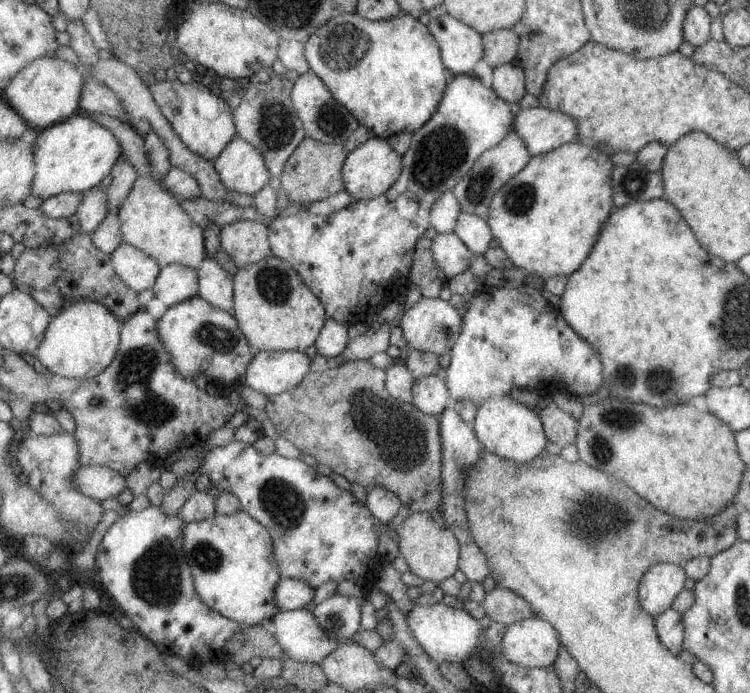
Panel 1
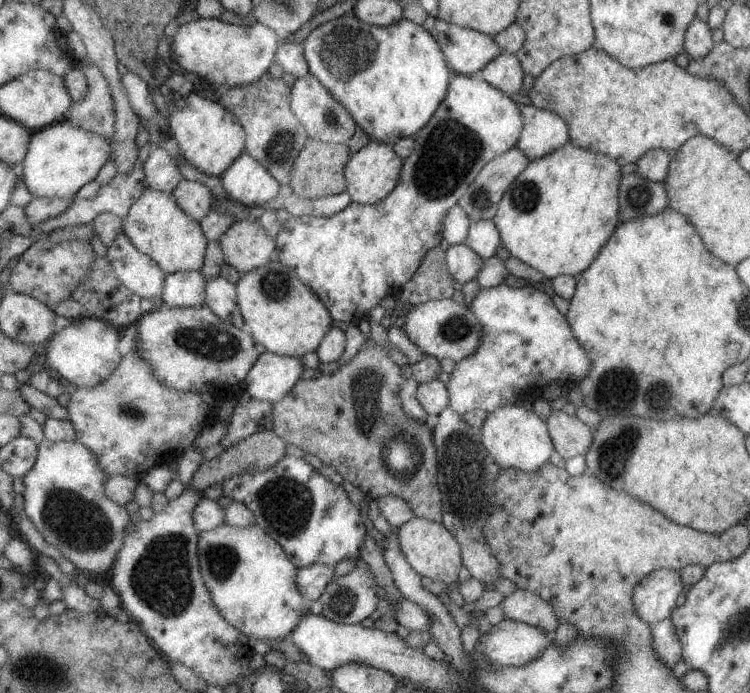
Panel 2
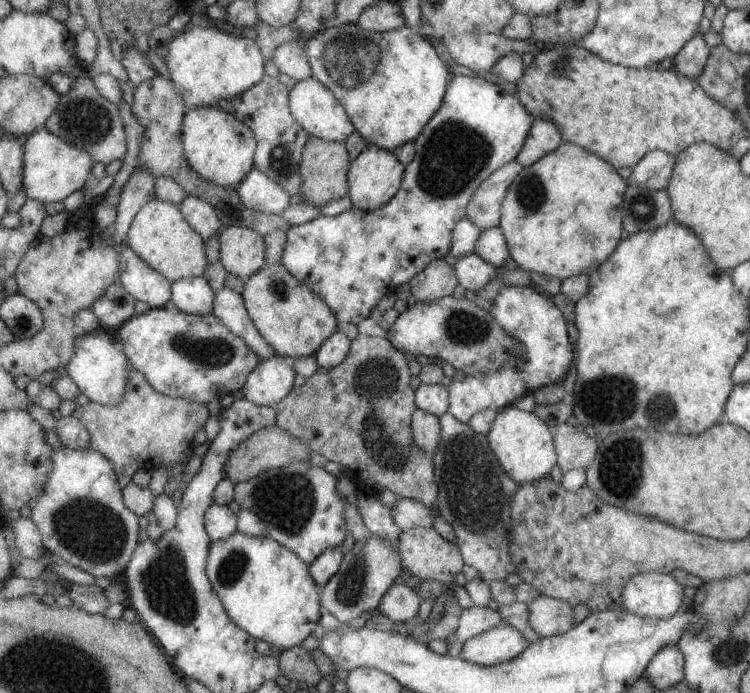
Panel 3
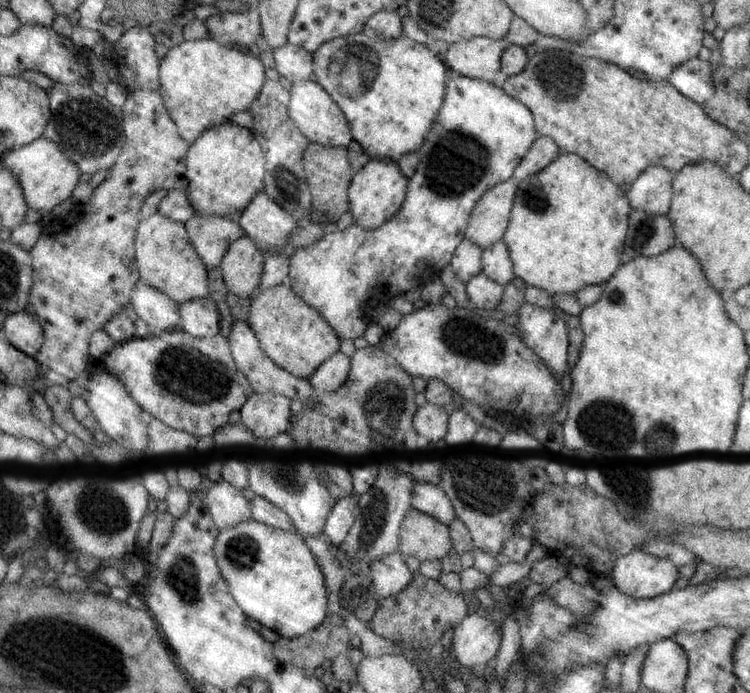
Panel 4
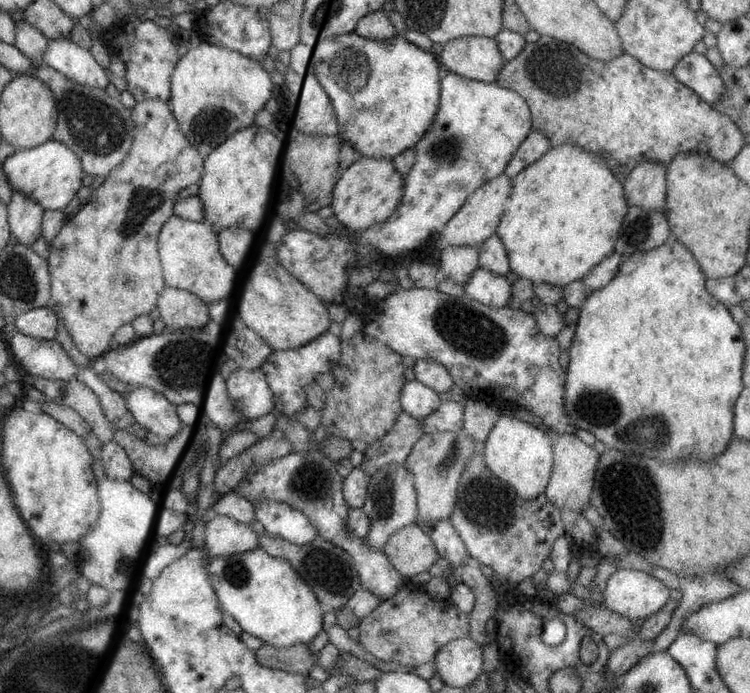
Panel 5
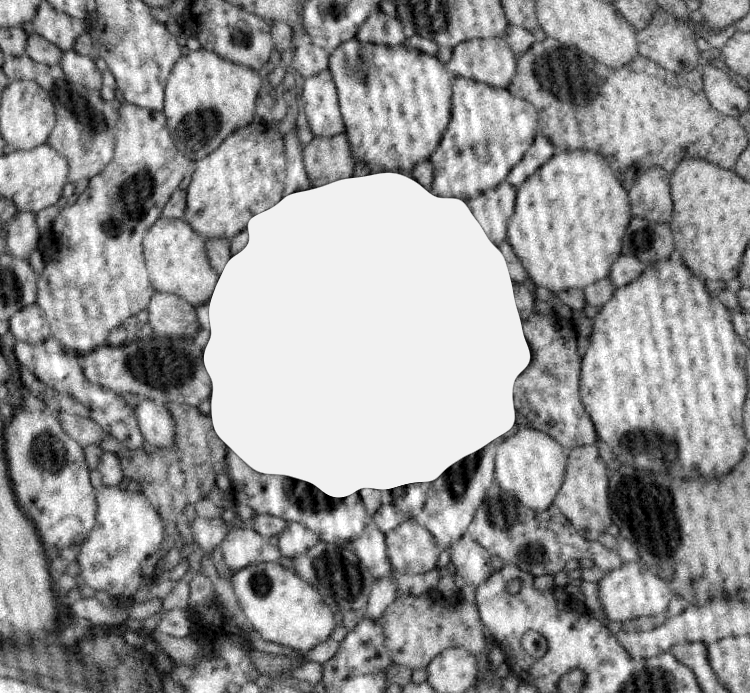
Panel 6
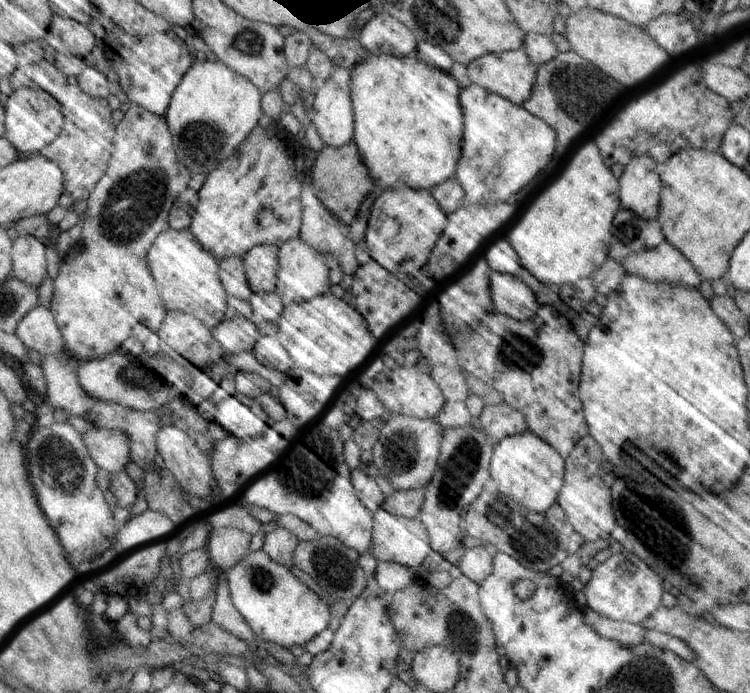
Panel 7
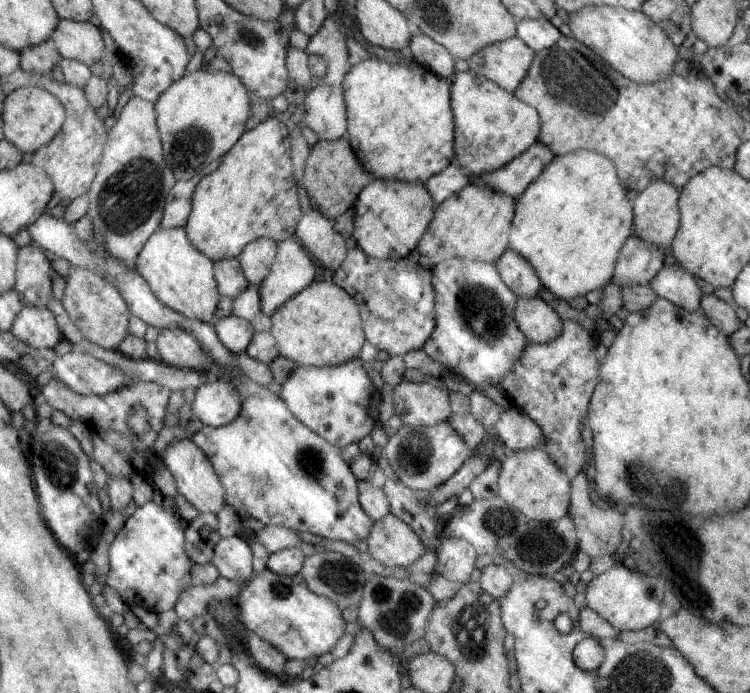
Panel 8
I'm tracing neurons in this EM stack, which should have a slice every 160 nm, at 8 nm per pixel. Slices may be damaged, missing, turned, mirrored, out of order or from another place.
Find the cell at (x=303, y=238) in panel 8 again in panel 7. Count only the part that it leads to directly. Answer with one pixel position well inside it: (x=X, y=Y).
(x=320, y=230)

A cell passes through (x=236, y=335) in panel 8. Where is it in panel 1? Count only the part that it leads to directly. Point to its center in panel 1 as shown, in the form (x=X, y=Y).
(x=175, y=284)

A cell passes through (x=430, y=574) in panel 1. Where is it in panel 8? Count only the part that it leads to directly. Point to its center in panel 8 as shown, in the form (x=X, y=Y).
(x=390, y=542)

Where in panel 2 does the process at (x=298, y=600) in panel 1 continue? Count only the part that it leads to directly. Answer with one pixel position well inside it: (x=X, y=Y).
(x=311, y=581)

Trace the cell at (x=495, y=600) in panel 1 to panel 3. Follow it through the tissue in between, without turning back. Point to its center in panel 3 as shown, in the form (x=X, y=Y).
(x=549, y=617)

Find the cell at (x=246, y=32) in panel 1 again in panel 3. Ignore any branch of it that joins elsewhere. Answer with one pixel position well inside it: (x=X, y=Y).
(x=206, y=66)

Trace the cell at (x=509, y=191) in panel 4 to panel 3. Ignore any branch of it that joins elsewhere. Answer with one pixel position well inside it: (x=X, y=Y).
(x=484, y=209)

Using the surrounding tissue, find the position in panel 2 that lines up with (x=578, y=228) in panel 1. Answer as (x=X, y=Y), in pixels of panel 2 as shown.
(x=578, y=228)

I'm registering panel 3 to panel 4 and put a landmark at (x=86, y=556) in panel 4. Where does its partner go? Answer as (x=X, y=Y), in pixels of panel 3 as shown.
(x=87, y=579)

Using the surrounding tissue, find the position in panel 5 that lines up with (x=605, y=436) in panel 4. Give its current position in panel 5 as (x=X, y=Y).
(x=596, y=415)

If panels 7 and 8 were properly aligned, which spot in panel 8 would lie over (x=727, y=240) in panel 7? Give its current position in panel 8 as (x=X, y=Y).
(x=736, y=250)

